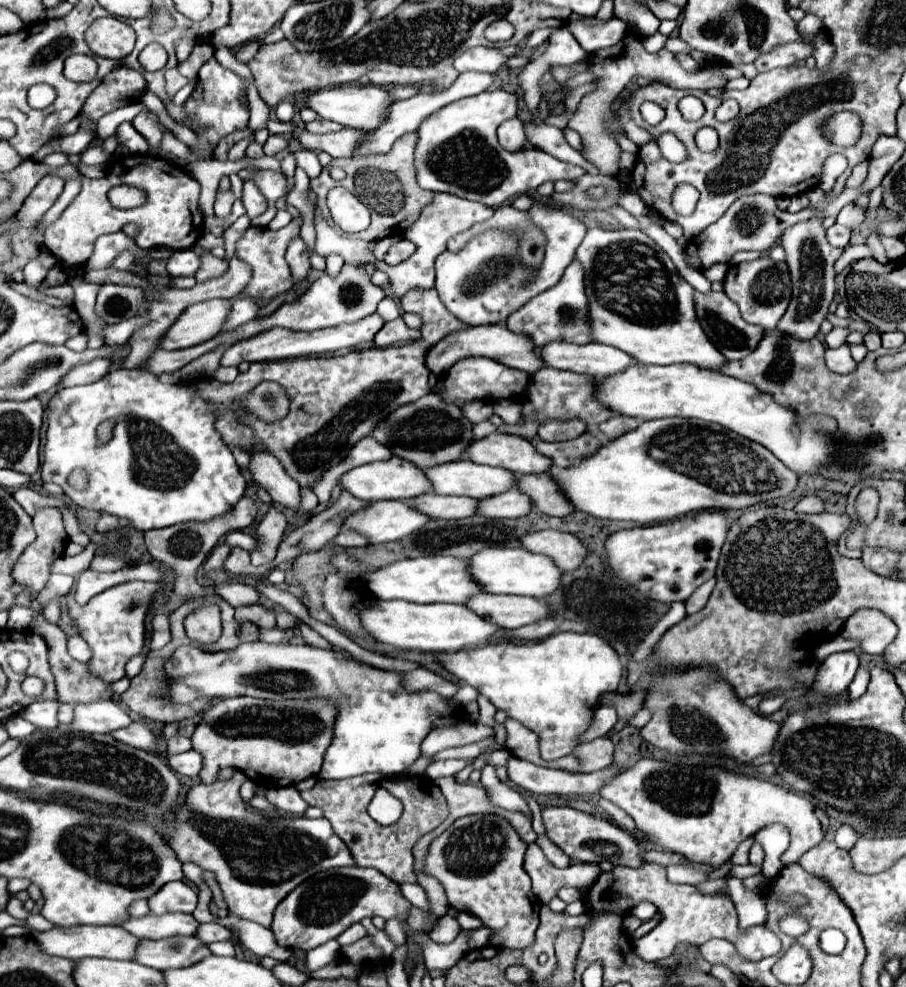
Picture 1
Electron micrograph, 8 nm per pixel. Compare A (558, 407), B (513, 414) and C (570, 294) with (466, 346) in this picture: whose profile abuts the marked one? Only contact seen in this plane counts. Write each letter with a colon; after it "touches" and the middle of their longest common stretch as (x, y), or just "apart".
A: touches (538, 370)
B: apart
C: touches (524, 334)

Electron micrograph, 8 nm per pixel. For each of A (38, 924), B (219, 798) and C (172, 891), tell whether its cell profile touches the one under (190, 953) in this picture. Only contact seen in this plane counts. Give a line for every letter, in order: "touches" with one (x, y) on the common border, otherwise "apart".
A: apart
B: apart
C: apart

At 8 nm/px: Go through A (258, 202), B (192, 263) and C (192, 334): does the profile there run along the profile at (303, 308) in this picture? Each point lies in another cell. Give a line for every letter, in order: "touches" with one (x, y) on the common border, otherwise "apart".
A: apart
B: apart
C: touches (189, 346)

